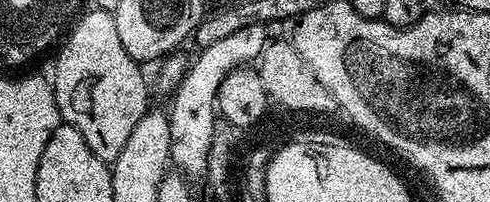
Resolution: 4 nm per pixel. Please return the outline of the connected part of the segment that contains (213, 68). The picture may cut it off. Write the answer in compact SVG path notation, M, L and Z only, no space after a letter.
M251 25L242 27L242 31L234 31L234 35L226 35L226 39L218 39L218 43L210 43L210 47L200 49L197 57L191 58L184 78L175 86L176 98L172 101L172 109L167 110L172 152L170 161L185 178L193 179L192 177L198 176L199 173L200 176L207 174L212 141L216 138L218 128L218 87L222 87L222 79L226 79L230 71L251 66L259 58L270 40L268 32L265 26Z

